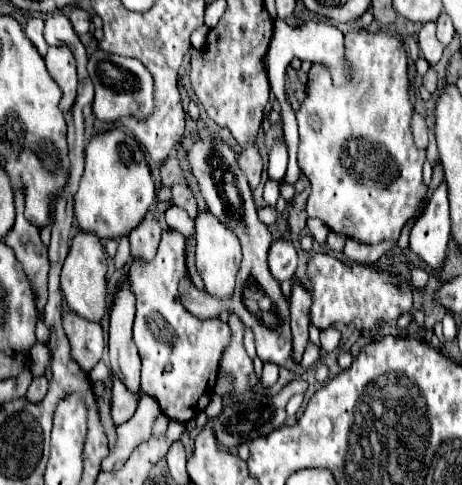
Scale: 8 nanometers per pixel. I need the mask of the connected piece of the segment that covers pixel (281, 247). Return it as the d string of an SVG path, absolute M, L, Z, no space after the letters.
M286 238L272 240L270 250L268 250L268 268L270 268L270 274L278 282L290 280L294 276L296 262L298 262L298 256L296 256L296 250L290 240L286 240Z

